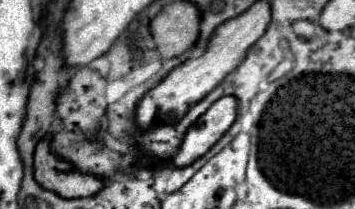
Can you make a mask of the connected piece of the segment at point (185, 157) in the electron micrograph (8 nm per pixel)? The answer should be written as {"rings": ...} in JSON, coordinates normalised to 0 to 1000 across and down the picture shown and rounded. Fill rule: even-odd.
{"rings":[[[634,455],[606,483],[583,541],[572,541],[555,589],[527,627],[504,732],[482,761],[493,799],[538,789],[549,761],[577,742],[656,598],[668,560],[668,464]]]}

